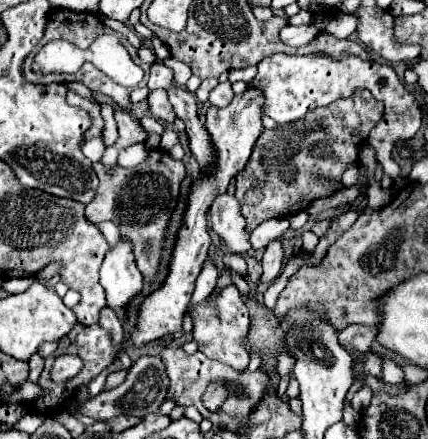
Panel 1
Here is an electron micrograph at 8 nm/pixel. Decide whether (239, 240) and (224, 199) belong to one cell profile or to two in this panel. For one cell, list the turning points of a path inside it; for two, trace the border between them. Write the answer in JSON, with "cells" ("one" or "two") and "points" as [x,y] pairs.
{"cells":"one","points":[[232,220]]}

